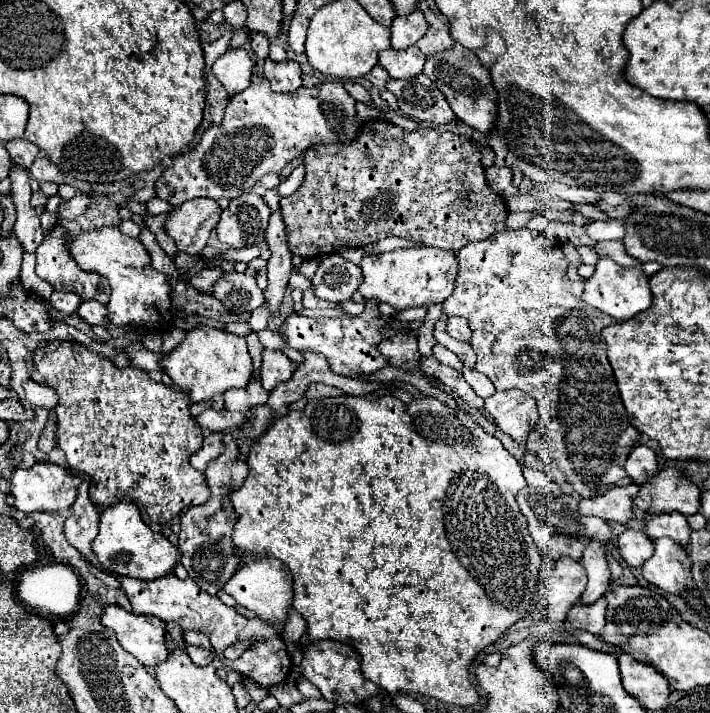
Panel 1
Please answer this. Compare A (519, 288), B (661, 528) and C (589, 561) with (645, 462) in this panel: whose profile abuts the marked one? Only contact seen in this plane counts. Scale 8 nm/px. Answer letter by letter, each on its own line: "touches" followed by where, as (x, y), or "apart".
A: touches (625, 462)
B: apart
C: apart

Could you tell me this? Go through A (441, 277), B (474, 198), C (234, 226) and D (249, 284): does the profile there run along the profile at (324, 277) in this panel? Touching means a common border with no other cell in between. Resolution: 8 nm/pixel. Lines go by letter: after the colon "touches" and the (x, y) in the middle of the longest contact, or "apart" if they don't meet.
A: touches (362, 277)
B: touches (330, 254)
C: apart
D: apart

